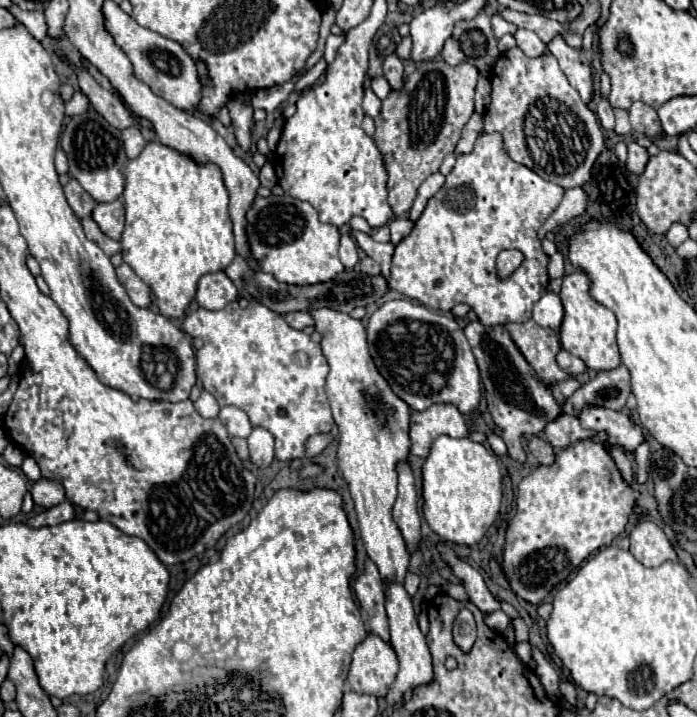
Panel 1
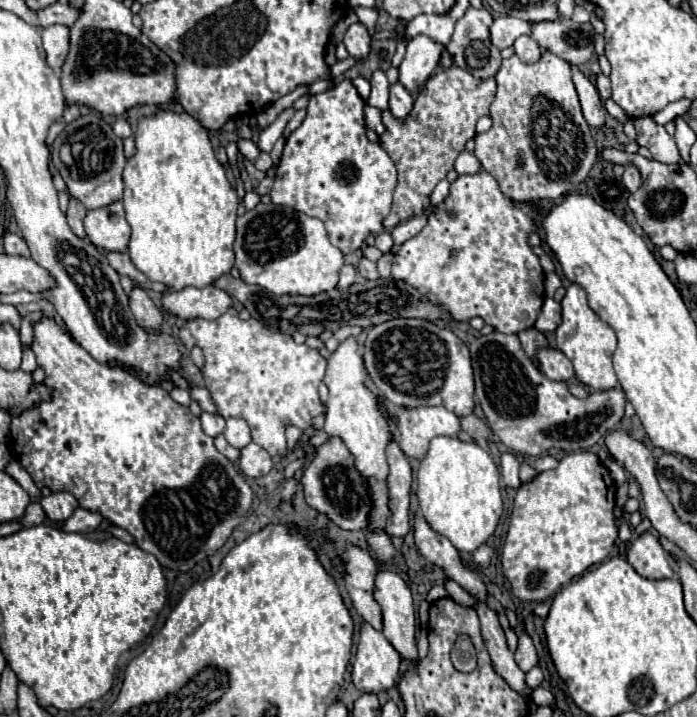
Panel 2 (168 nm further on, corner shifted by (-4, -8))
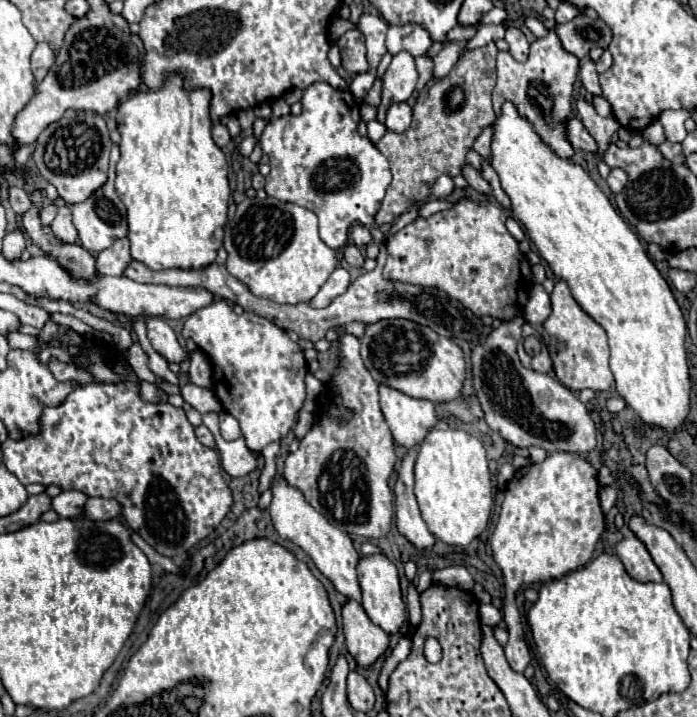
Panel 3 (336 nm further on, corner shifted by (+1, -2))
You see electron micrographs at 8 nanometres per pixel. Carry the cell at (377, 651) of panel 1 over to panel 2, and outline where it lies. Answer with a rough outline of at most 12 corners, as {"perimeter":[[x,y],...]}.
{"perimeter":[[362,621],[352,683],[360,693],[396,685],[400,655]]}

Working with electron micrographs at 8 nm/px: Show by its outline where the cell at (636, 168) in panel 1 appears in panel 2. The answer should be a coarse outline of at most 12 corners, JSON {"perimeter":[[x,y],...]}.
{"perimeter":[[628,165],[622,175],[622,185],[630,193],[642,185],[640,171]]}

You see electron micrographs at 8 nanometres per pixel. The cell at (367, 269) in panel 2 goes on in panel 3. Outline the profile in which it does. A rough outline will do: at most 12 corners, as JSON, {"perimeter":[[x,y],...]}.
{"perimeter":[[355,245],[345,247],[345,261],[363,267],[365,257]]}

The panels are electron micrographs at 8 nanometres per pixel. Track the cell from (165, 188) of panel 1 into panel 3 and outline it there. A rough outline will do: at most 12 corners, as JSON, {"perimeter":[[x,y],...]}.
{"perimeter":[[207,89],[119,105],[131,257],[203,269],[231,187]]}

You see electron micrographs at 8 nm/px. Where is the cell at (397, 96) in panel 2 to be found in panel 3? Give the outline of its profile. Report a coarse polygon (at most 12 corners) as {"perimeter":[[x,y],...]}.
{"perimeter":[[391,103],[385,117],[389,131],[405,131],[411,123],[407,103]]}

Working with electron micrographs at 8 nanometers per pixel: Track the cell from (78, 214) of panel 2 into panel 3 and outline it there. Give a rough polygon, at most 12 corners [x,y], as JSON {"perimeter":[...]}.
{"perimeter":[[59,207],[51,223],[55,235],[73,243],[77,229],[71,221],[71,207]]}

